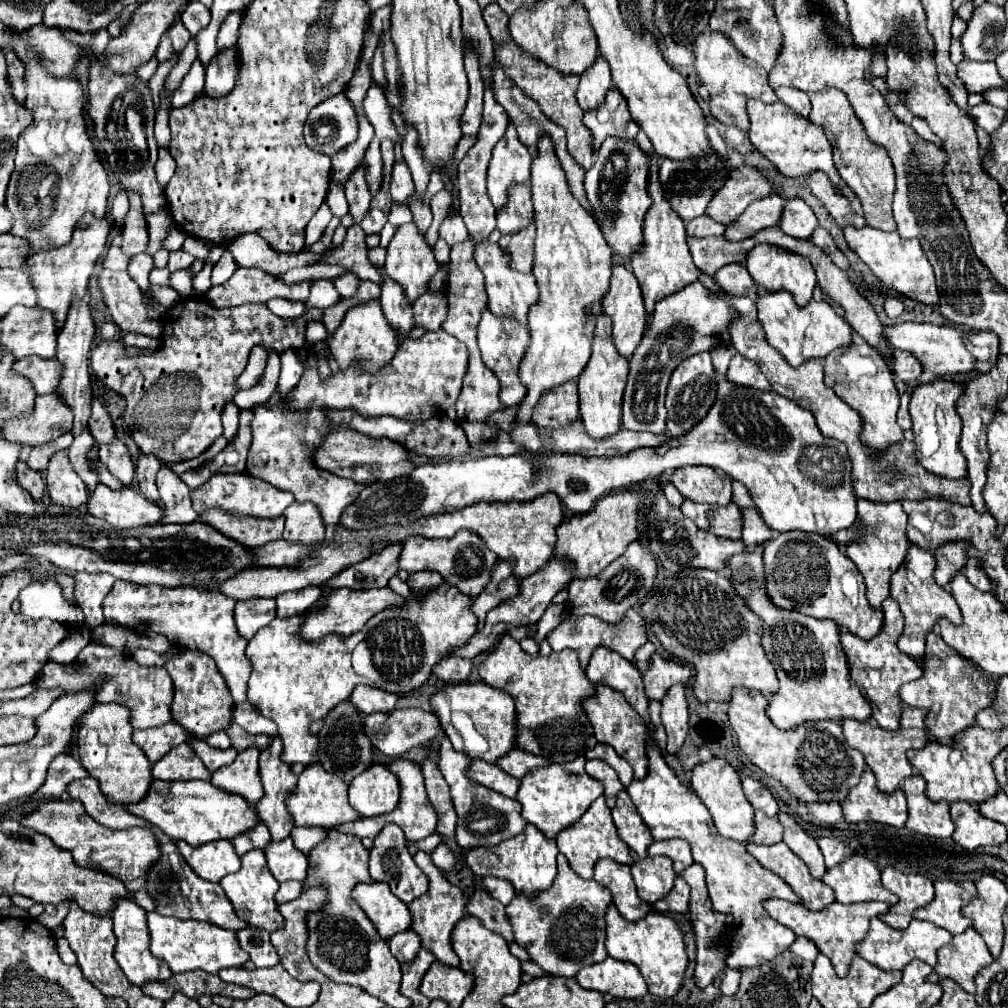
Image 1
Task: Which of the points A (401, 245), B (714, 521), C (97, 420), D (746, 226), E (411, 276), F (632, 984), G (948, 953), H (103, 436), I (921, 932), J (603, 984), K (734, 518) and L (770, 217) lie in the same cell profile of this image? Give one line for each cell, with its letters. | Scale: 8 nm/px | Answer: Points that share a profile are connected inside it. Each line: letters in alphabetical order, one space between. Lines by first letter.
A E
B K
C H
D L
F J
G
I

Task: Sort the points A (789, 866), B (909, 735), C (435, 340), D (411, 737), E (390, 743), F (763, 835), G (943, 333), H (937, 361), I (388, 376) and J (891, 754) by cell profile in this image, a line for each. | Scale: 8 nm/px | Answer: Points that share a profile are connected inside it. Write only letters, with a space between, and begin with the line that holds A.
A
B J
C I
D E
F
G H

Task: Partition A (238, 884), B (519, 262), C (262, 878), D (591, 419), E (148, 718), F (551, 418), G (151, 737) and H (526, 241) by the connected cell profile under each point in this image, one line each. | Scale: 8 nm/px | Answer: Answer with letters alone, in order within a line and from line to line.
A C
B H
D
E
F
G

